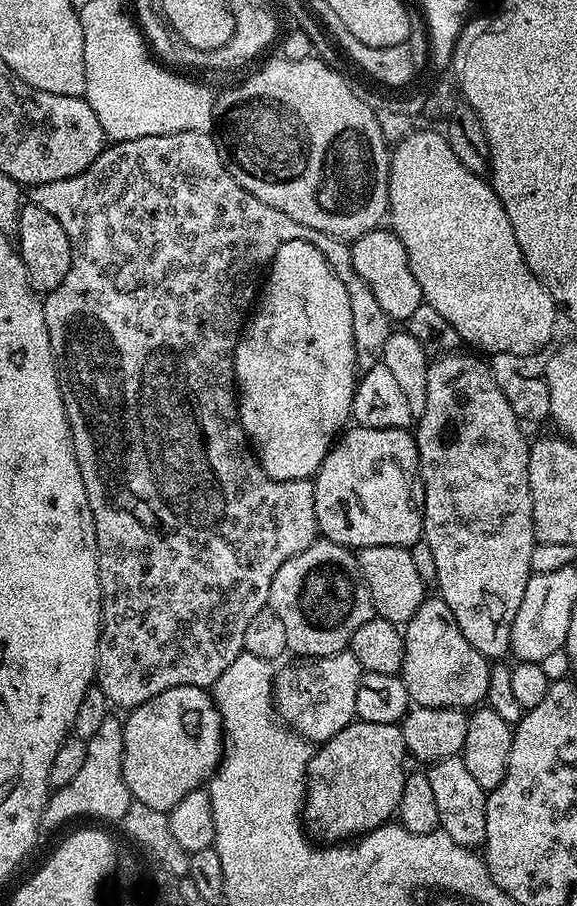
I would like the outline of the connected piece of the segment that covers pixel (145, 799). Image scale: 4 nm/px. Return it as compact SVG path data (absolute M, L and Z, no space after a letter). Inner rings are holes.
M174 686L142 706L131 709L123 717L124 749L122 750L122 778L130 790L133 801L145 803L154 810L167 813L169 808L178 806L186 794L201 787L216 771L224 754L224 724L211 695L198 686Z

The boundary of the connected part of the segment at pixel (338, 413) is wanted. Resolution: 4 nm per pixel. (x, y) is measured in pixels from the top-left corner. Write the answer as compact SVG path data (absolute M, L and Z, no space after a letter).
M295 240L278 246L278 254L274 254L272 263L266 269L266 279L263 281L262 291L247 317L244 331L240 334L240 341L236 344L236 357L232 359L236 367L240 424L248 435L262 470L270 478L275 480L306 480L315 477L321 462L326 458L328 449L341 435L345 425L349 423L352 414L352 399L356 393L356 381L358 379L356 360L358 360L358 353L354 350L354 326L350 326L350 297L346 294L346 286L342 286L342 282L338 282L334 270L326 262L326 258L310 242Z

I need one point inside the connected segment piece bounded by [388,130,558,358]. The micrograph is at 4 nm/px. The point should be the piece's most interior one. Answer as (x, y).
(460, 245)

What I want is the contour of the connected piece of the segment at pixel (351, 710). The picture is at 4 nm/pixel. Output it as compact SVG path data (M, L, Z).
M345 650L342 652L336 652L333 656L313 656L311 658L296 658L293 659L293 664L288 664L284 669L277 671L274 676L274 703L276 706L276 715L280 717L283 723L287 724L293 732L303 736L305 740L309 742L323 742L334 738L334 734L338 734L338 730L342 730L348 724L353 723L356 720L356 707L354 706L354 698L358 695L358 682L362 675L362 669L358 658L354 658L354 654L351 650Z

